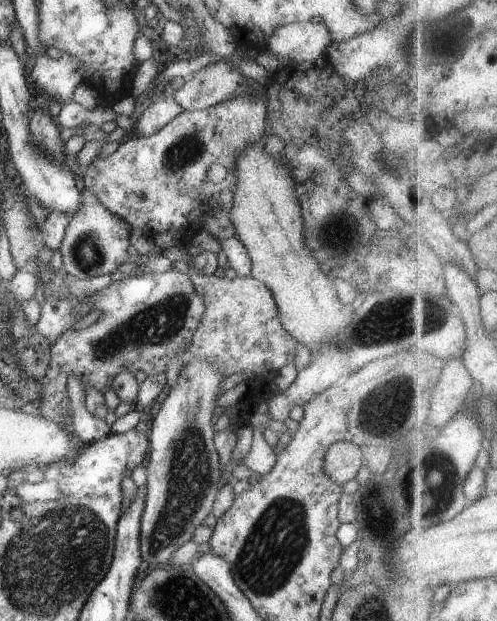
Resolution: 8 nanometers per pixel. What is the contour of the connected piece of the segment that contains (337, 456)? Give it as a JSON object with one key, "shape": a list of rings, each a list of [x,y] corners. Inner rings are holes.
{"shape":[[[348,440],[334,442],[325,451],[323,462],[323,472],[328,479],[341,486],[354,480],[363,466],[360,447]]]}

